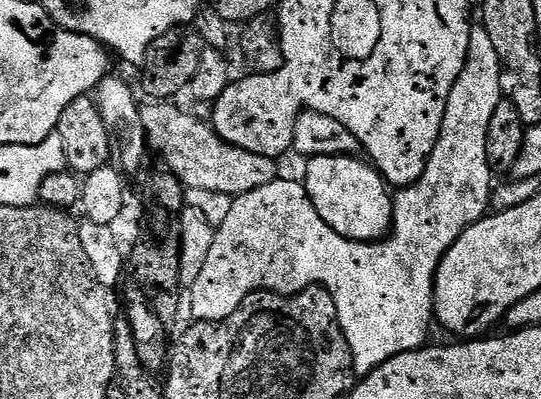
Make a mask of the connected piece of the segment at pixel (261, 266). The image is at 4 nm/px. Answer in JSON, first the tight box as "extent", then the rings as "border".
{"extent":[189,24,504,376],"border":[[[482,24],[472,25],[465,68],[461,76],[457,76],[453,92],[449,92],[445,120],[425,172],[414,186],[400,189],[394,195],[395,220],[391,233],[378,242],[354,242],[333,232],[333,228],[317,216],[317,208],[313,208],[313,200],[309,200],[302,181],[286,182],[286,177],[280,176],[274,182],[265,184],[265,188],[238,195],[225,224],[216,229],[213,248],[209,248],[201,276],[197,276],[189,288],[190,317],[197,322],[220,322],[241,308],[247,294],[258,290],[300,294],[310,286],[324,286],[333,296],[333,304],[337,304],[337,316],[345,332],[345,340],[349,340],[349,352],[353,352],[356,375],[362,376],[381,368],[385,360],[393,360],[393,356],[401,356],[401,352],[422,350],[428,345],[427,333],[433,327],[435,273],[443,254],[459,239],[461,232],[480,222],[491,206],[493,171],[487,162],[485,140],[493,108],[504,101],[502,75],[501,60],[492,37]]]}

